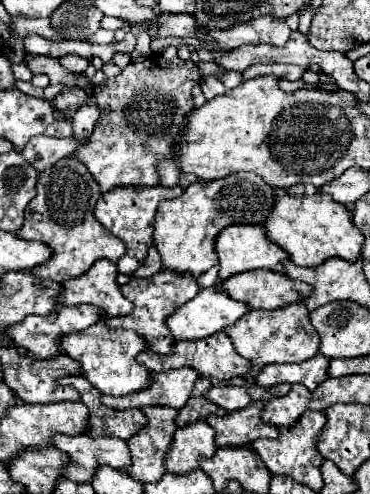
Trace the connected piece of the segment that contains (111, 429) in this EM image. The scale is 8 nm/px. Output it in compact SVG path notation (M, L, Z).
M81 375L63 377L59 383L71 385L73 389L77 389L77 393L81 395L81 401L89 407L89 421L87 421L87 435L89 437L105 437L107 435L107 437L117 437L117 439L127 441L147 421L145 415L141 413L141 409L117 411L117 409L105 407L99 401L101 391L93 389L93 385L89 385L89 381L85 381L85 377L81 377Z

